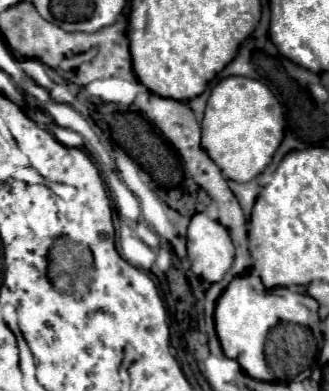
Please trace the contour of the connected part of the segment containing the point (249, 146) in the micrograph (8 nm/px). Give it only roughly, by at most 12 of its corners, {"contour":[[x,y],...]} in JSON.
{"contour":[[261,81],[213,87],[201,149],[247,183],[271,163],[283,107]]}

